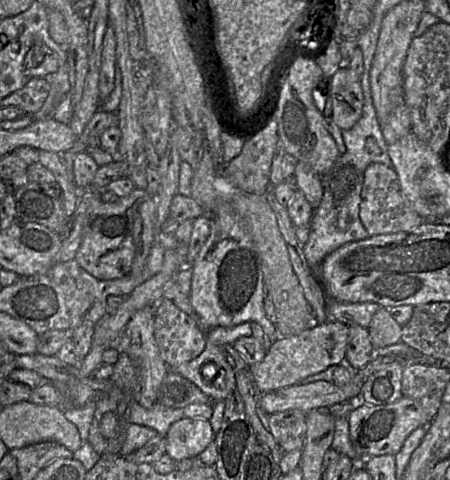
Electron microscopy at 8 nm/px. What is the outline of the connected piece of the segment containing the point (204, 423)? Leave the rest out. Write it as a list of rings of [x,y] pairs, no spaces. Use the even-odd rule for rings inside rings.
[[[183,417],[171,425],[164,437],[166,453],[176,462],[197,457],[214,442],[215,434],[209,420]]]

